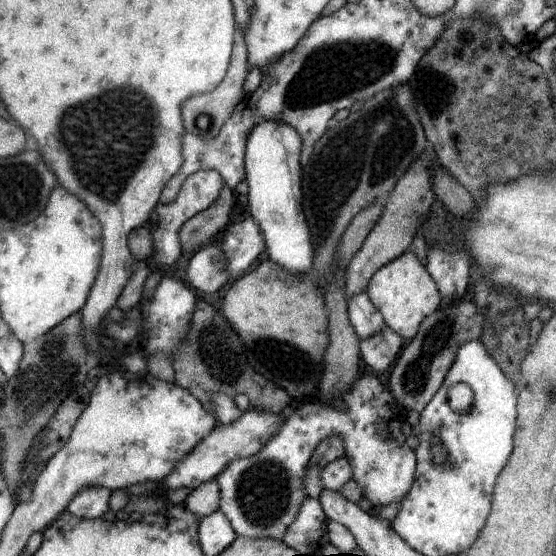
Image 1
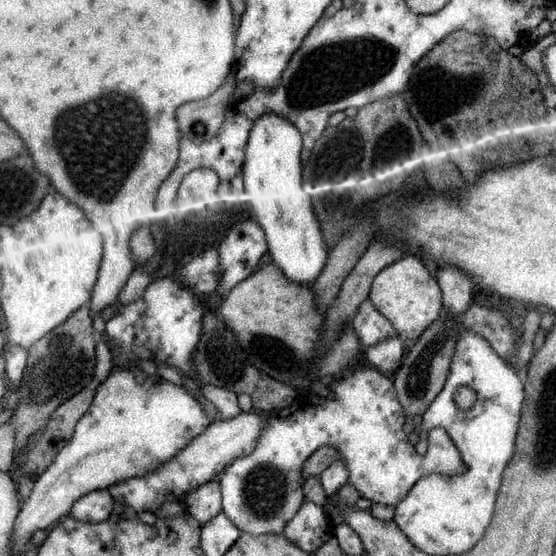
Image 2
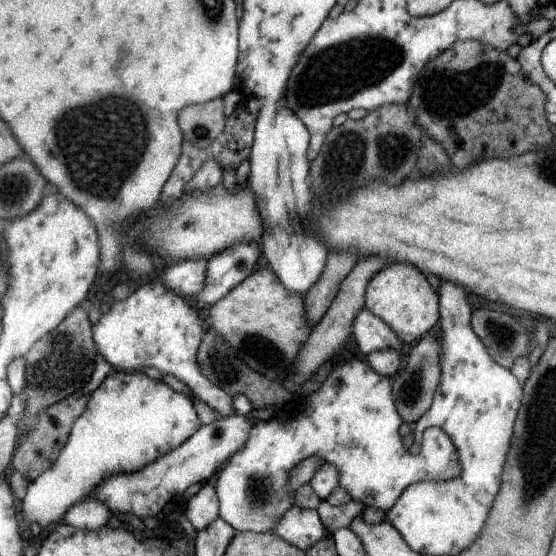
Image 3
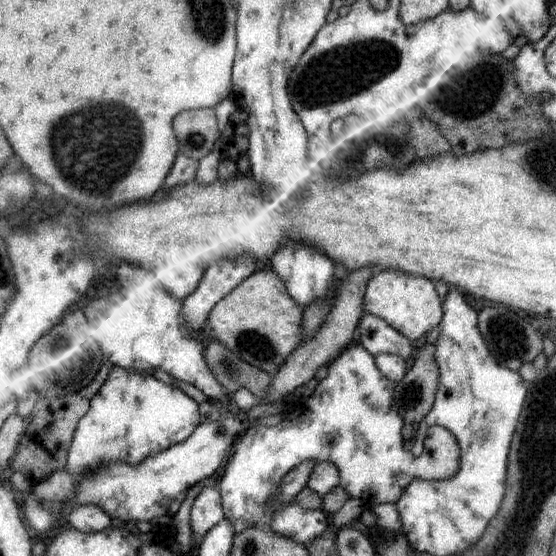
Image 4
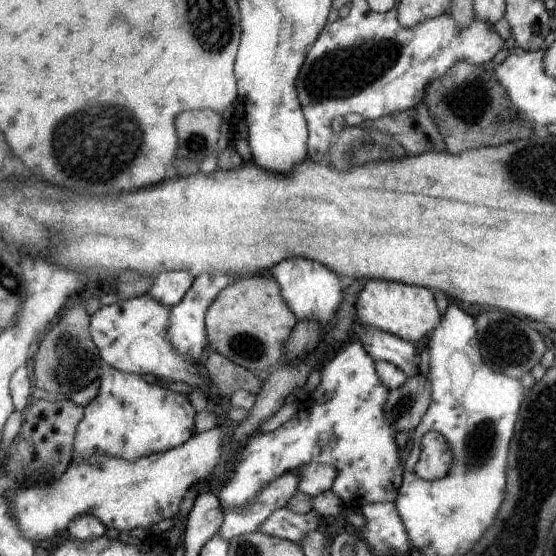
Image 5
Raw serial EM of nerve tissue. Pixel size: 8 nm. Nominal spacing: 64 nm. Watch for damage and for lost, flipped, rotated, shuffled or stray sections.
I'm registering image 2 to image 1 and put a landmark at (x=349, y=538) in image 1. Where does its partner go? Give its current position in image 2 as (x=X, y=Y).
(x=353, y=537)

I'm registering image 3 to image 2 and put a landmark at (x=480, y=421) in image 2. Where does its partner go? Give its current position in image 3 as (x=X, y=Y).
(x=476, y=422)

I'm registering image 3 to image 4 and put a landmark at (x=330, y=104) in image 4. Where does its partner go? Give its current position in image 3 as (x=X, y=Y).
(x=333, y=102)

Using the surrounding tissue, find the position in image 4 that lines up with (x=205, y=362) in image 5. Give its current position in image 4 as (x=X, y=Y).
(x=208, y=360)

